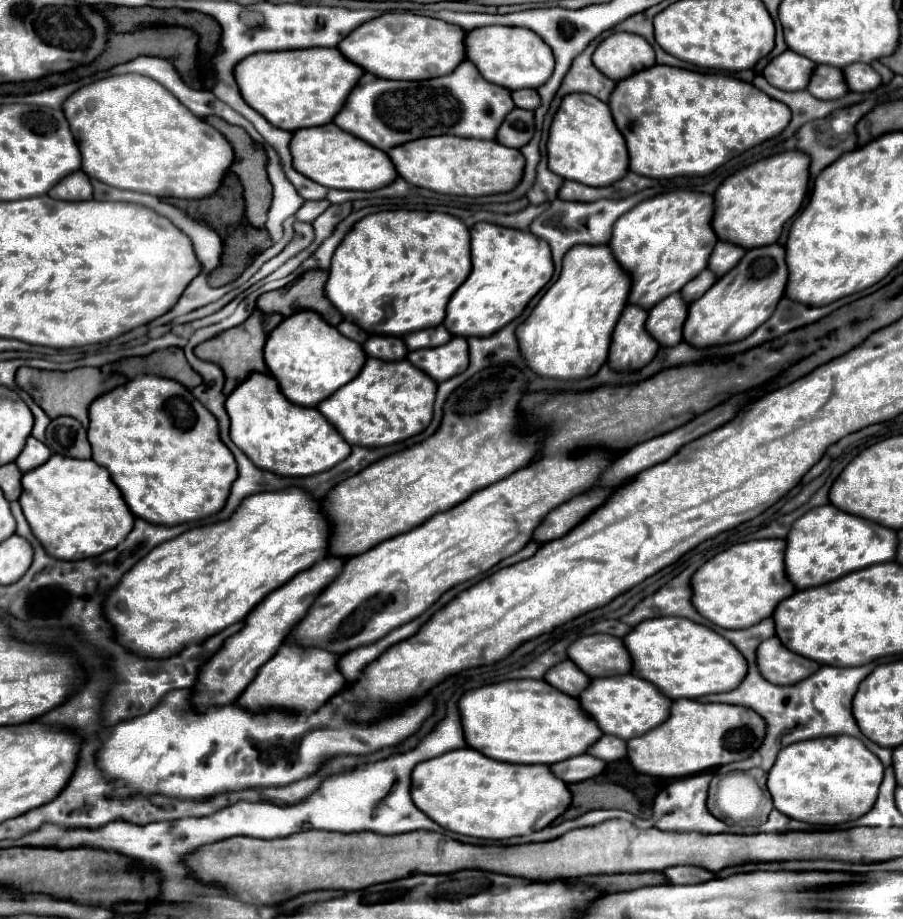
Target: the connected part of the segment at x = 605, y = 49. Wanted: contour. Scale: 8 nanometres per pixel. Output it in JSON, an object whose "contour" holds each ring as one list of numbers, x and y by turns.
{"contour":[[615,33,599,43,593,53,593,65,611,81,619,83,633,73,655,65,653,47,633,33]]}

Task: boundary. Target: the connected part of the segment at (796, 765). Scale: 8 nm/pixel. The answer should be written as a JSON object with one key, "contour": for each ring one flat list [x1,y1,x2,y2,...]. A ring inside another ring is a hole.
{"contour":[[841,735,799,741,781,749,769,771,767,789,783,815,813,825,837,825,863,817,875,805,881,779,881,761,859,739]]}

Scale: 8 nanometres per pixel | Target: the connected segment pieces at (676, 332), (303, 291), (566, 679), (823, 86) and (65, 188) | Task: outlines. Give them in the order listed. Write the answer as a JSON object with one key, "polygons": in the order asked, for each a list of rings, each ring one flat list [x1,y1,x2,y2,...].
{"polygons":[[[669,297,669,301,661,301,657,309,649,311,645,321,645,329,661,347,675,347,681,343,681,329,687,317,687,303,679,297]],[[321,269,307,271,291,285,291,289,287,287,283,291,279,289,261,295,257,299,257,307,265,313,281,313,283,317,289,317,295,311,311,309,319,313,325,321,329,321,331,327,337,327,343,321,343,317,341,313,337,313,337,309,333,309,333,305,325,297,323,293,325,281,327,281,325,271]],[[565,659,547,671,545,681,571,697,579,697,591,683,591,677,585,675,571,659]],[[817,65,807,91,813,93,813,97,817,99,833,101,843,97,849,89,845,85,845,77,841,69,833,69,829,65]],[[77,171,65,177,63,181,59,181,49,191,49,197,63,199,63,201,85,201,85,199,91,199,91,193,93,189,91,189,89,177,83,171]]]}

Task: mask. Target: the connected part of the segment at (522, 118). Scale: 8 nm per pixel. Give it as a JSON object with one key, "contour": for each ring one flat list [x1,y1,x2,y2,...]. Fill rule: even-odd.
{"contour":[[513,109,501,129,497,131,497,141,501,145,507,147,515,147,521,149,523,145,527,145,531,141,535,133,535,119,533,119,533,111,525,111,525,109]]}

